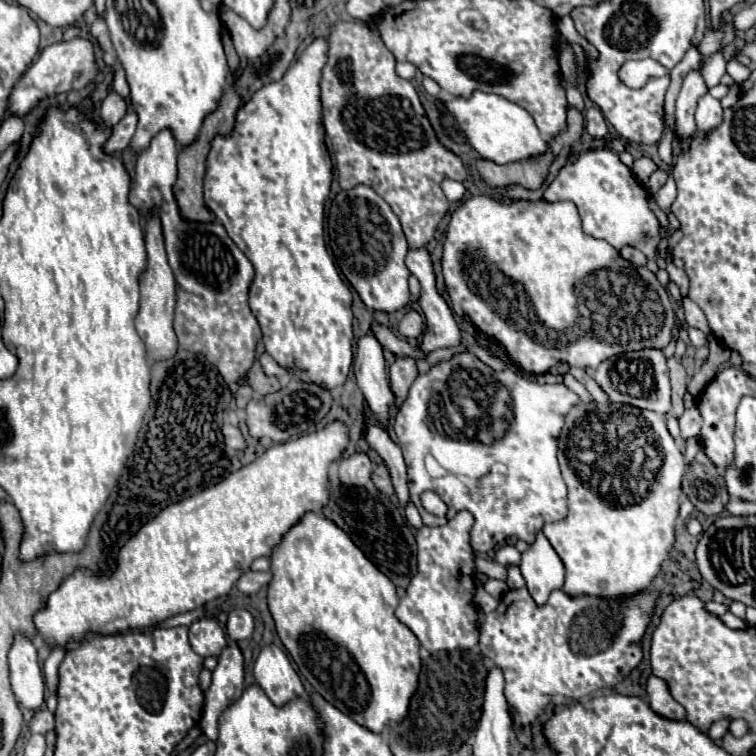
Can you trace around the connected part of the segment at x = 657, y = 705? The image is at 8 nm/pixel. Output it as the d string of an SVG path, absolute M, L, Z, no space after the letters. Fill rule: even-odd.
M651 675L647 683L647 695L649 695L649 707L657 715L673 721L685 721L685 709L671 697L665 681Z

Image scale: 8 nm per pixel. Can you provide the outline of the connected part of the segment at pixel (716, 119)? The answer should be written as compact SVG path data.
M705 93L697 101L695 109L695 123L697 123L697 133L709 133L713 131L719 123L723 121L723 109L717 99L713 99L709 93Z

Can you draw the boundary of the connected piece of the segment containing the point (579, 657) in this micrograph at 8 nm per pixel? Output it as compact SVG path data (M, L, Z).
M525 587L509 591L499 601L499 607L483 617L479 645L483 657L503 671L507 709L513 713L511 729L517 733L525 725L531 725L555 695L579 701L621 683L641 663L641 637L649 625L657 595L657 589L649 589L637 597L609 603L597 597L569 597L563 591L553 591L549 601L537 607Z

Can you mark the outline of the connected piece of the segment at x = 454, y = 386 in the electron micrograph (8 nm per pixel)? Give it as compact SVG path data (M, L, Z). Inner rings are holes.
M459 353L459 355L455 355L453 359L435 365L427 375L419 375L419 377L415 379L415 383L411 385L411 389L409 389L409 393L407 393L407 399L405 399L403 405L401 405L401 411L399 411L397 417L395 417L393 429L395 429L397 441L399 441L401 449L403 449L405 463L407 463L411 503L419 509L423 523L429 525L429 527L435 527L435 525L437 525L437 517L431 515L431 513L427 513L427 511L421 507L421 501L419 501L419 495L421 495L423 491L435 491L435 493L445 501L445 505L447 505L447 519L453 519L453 515L455 515L457 511L461 511L461 509L467 509L469 513L473 513L475 525L473 525L473 529L471 529L471 545L473 545L475 553L485 555L489 549L495 549L497 545L505 543L509 537L523 539L527 545L531 545L531 543L535 541L535 535L543 529L545 523L565 519L565 517L567 517L567 487L565 487L565 481L563 481L563 477L561 477L559 463L557 463L557 439L559 439L559 431L561 431L561 427L563 427L563 423L565 423L567 413L569 413L571 407L577 405L577 403L581 403L579 395L575 395L575 393L573 393L571 389L567 389L565 385L539 385L539 383L535 381L535 377L525 375L525 373L519 373L519 371L513 371L513 369L493 371L489 365L481 363L481 361L479 361L475 355L471 355L471 353ZM427 470L436 470L436 473L440 473L440 477L431 477L431 475L427 473Z

